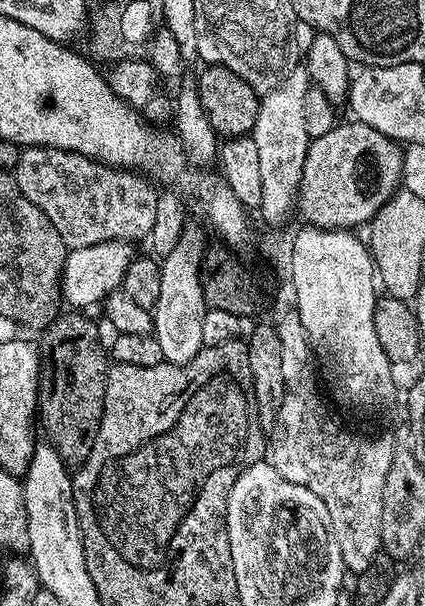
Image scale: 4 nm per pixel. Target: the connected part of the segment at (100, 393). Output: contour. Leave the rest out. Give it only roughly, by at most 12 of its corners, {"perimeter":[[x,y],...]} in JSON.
{"perimeter":[[64,311],[43,330],[38,421],[69,467],[102,423],[110,357]]}

